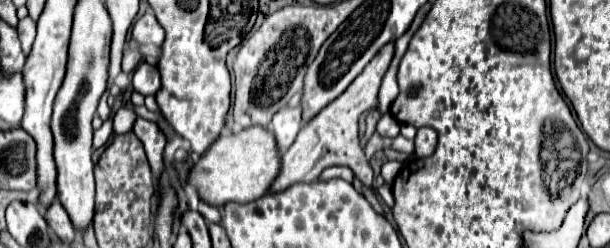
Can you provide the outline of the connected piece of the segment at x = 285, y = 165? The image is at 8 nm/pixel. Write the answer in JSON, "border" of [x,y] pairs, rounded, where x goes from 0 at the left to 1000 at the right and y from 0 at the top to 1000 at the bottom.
{"border":[[[646,169],[626,185],[620,226],[613,226],[607,242],[607,258],[593,282],[593,298],[580,315],[580,331],[567,355],[567,371],[561,371],[548,411],[541,411],[521,468],[515,468],[508,484],[508,500],[502,500],[489,532],[482,581],[462,621],[462,677],[459,677],[456,710],[449,718],[443,774],[462,774],[489,734],[515,734],[531,677],[548,669],[548,661],[574,669],[584,694],[584,718],[600,758],[610,750],[610,677],[603,669],[603,653],[597,637],[597,605],[593,605],[590,556],[587,556],[587,476],[593,452],[616,435],[620,355],[623,355],[626,306],[633,298],[643,234],[646,234]]]}

